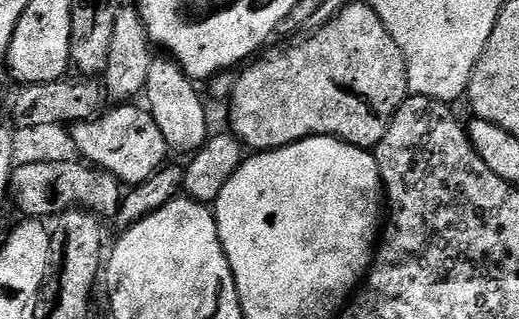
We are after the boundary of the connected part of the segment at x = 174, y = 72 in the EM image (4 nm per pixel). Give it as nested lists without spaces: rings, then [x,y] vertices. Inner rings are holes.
[[[169,56],[152,57],[143,96],[144,99],[147,98],[147,108],[157,122],[157,128],[165,137],[168,149],[174,153],[177,151],[192,154],[199,150],[209,137],[207,112],[194,86],[196,86],[194,81],[187,77],[173,58]]]

